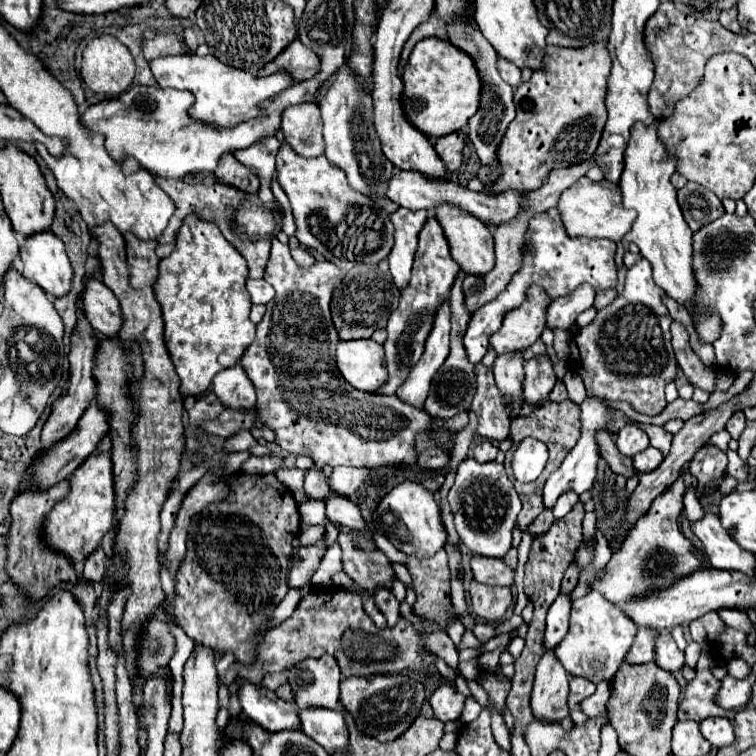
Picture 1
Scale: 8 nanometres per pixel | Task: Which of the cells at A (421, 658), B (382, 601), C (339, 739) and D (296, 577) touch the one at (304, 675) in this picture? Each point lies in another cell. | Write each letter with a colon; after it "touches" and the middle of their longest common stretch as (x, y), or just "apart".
A: touches (318, 657)
B: apart
C: touches (318, 707)
D: apart

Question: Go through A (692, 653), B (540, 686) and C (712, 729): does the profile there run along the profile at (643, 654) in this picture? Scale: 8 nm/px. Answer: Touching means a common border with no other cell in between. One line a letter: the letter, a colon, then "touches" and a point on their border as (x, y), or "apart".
A: apart
B: apart
C: apart

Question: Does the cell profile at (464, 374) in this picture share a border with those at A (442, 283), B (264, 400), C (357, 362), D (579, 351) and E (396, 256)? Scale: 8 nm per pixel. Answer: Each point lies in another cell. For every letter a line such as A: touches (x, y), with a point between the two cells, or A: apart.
A: touches (450, 289)
B: touches (428, 413)
C: apart
D: apart
E: apart

